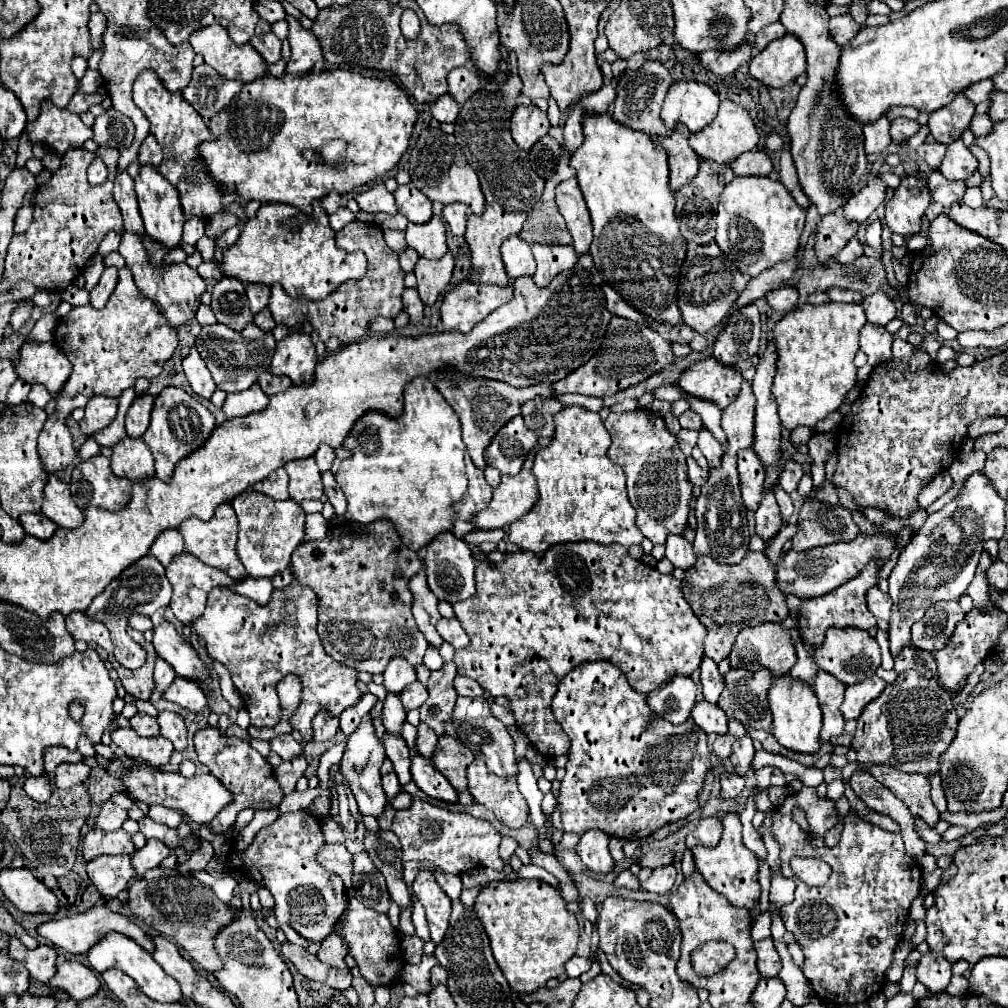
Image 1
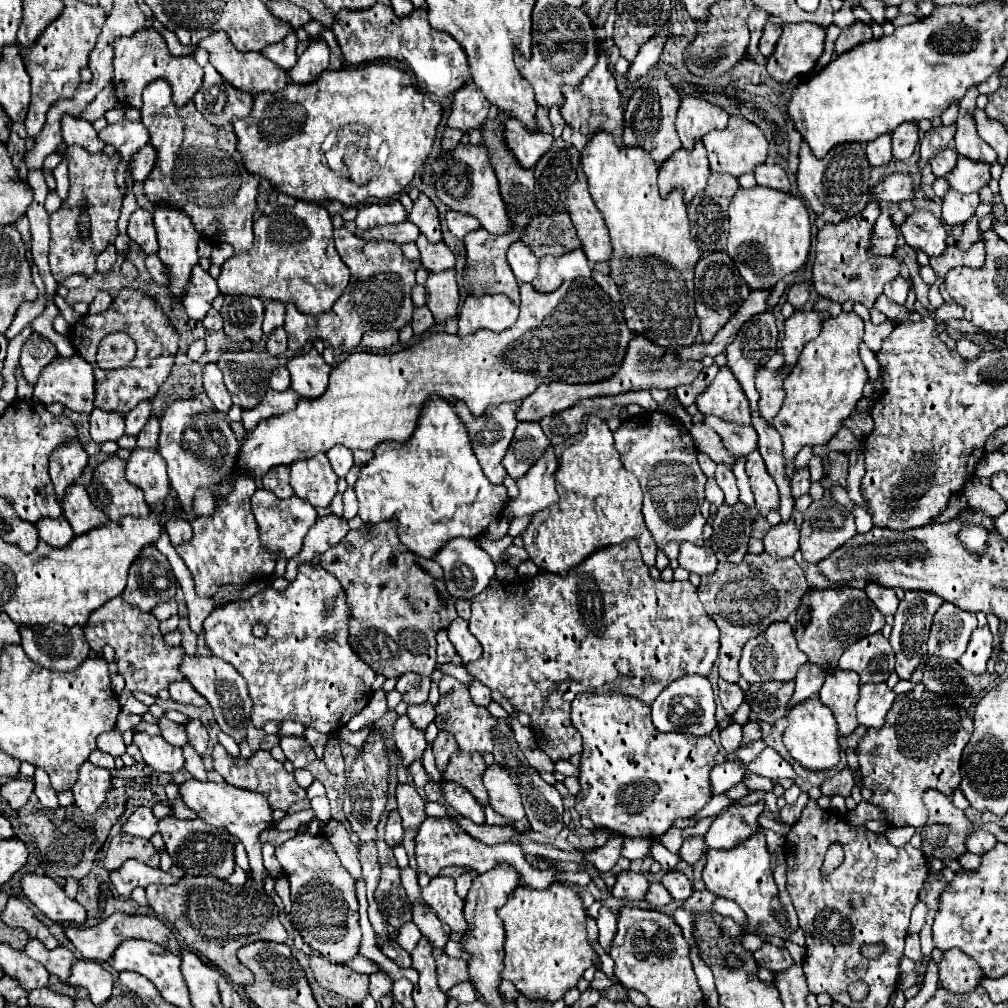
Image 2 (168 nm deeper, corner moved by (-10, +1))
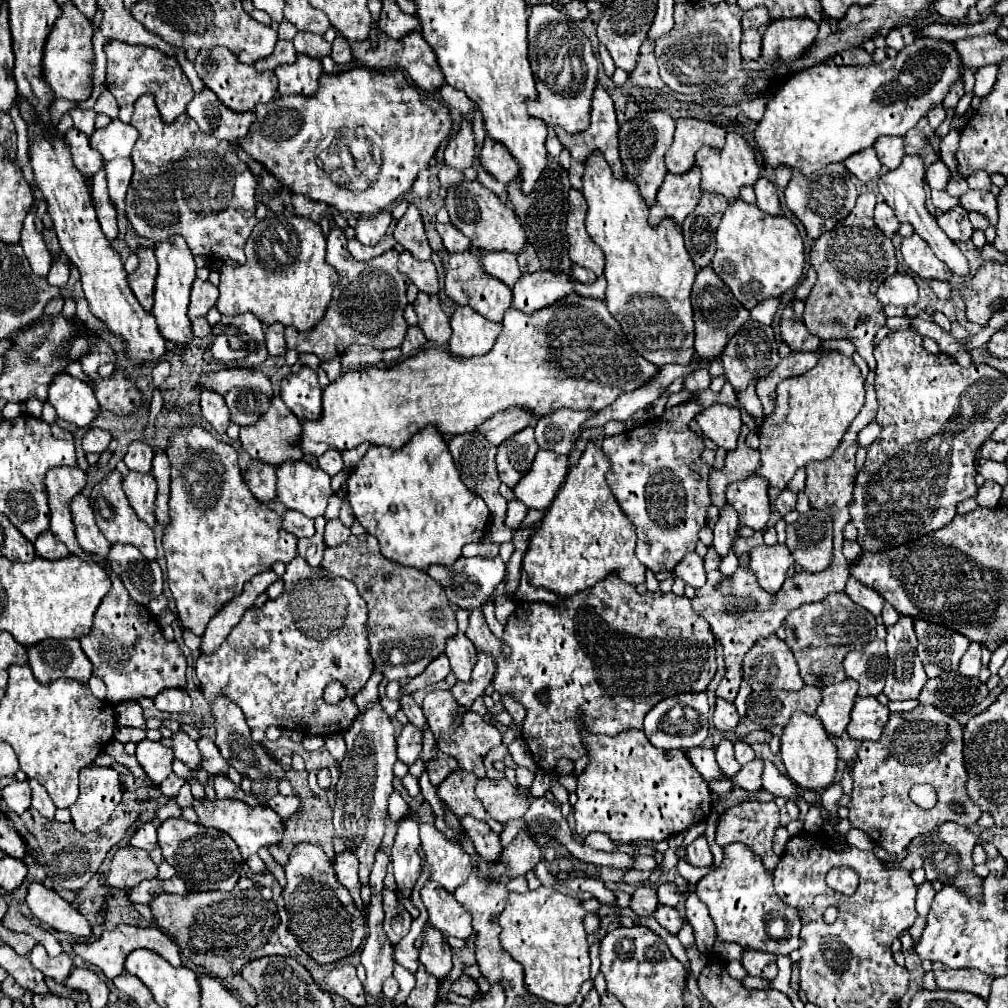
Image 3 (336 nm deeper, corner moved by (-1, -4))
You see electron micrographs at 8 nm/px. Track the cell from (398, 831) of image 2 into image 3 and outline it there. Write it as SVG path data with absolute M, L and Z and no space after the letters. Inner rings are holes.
M378 851L376 853L376 863L372 867L372 873L370 873L370 889L372 889L372 897L370 897L370 905L368 905L368 915L366 915L366 923L368 923L368 935L366 935L366 941L364 941L364 951L362 951L362 965L366 969L366 983L364 983L364 989L366 993L370 993L374 999L382 999L382 981L386 977L392 975L394 971L394 945L390 943L390 939L386 937L384 929L382 929L382 923L384 923L384 909L382 909L382 887L384 887L384 875L386 875L386 867L388 867L390 859L384 851Z

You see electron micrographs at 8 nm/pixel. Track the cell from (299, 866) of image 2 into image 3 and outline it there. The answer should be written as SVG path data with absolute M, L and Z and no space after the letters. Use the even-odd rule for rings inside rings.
M298 845L296 853L290 855L288 865L284 867L286 871L286 879L288 885L282 893L284 903L286 903L286 911L290 915L290 923L288 923L288 931L296 937L298 945L320 965L328 965L334 961L340 961L352 953L356 953L366 937L366 917L364 913L356 907L354 899L350 897L348 889L344 885L338 883L332 863L330 859L324 855L324 851L316 845Z

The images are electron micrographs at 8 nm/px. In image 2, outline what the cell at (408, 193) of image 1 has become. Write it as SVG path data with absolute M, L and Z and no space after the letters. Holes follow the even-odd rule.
M419 194L419 198L413 204L413 210L409 214L409 220L417 224L417 228L431 240L439 242L441 240L441 224L439 224L439 212L435 204L431 202L429 196Z

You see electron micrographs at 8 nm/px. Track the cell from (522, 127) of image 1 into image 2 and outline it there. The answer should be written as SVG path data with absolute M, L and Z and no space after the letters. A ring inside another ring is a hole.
M507 118L505 120L505 140L511 152L515 152L515 158L521 164L527 164L527 168L531 168L551 148L553 136L541 130L529 130L517 118Z

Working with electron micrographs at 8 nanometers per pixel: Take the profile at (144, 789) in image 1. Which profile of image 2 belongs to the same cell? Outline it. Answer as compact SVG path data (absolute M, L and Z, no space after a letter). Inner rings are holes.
M195 778L179 784L179 794L181 794L183 802L191 810L195 810L201 820L205 820L207 824L211 824L215 828L227 828L245 846L249 864L253 870L253 882L263 886L265 880L269 878L269 872L265 870L265 866L261 862L261 842L257 838L263 830L267 830L271 824L275 824L275 820L271 818L271 806L267 804L267 798L259 792L239 790L235 786L229 786L227 782L219 782L219 784L217 782L199 782Z

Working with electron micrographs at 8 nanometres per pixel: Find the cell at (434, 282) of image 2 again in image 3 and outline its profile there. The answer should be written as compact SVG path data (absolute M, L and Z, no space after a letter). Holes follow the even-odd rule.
M418 293L418 299L414 301L414 309L418 313L418 327L424 331L426 339L440 345L440 347L448 345L450 323L440 307L438 297Z

